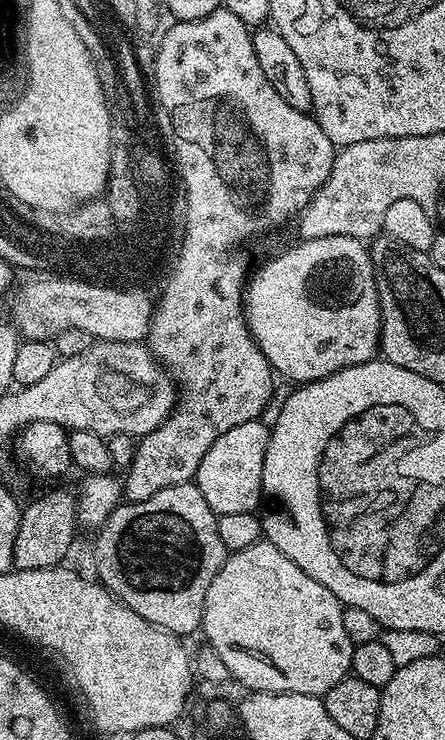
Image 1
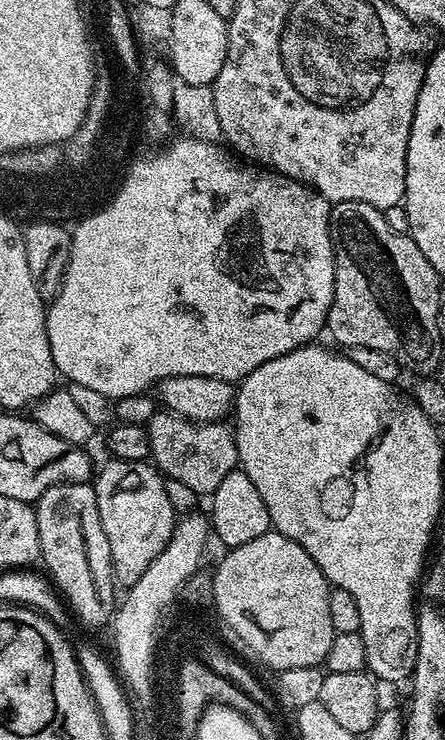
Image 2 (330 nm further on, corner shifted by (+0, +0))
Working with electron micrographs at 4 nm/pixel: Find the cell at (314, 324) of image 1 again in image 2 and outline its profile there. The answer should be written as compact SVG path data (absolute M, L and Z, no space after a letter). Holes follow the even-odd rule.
M184 134L181 140L176 140L173 144L161 147L150 158L144 159L144 164L136 164L136 172L128 175L128 184L114 196L113 200L97 207L97 212L92 212L77 228L71 229L72 247L68 258L68 268L64 272L64 282L58 291L51 297L46 308L48 317L48 337L50 338L50 350L54 354L57 373L64 376L68 382L78 386L87 386L89 390L95 390L97 394L105 396L109 402L124 400L127 396L136 396L139 392L144 392L148 387L159 385L161 380L166 378L178 378L179 376L201 376L202 378L218 378L229 382L239 382L245 380L258 366L270 362L274 358L282 358L282 354L290 354L298 350L303 344L311 344L317 339L319 332L325 331L328 322L328 311L334 298L334 250L332 249L332 239L330 238L330 226L328 225L328 213L330 211L329 201L314 191L314 189L300 184L297 180L291 180L288 176L281 176L279 172L271 170L256 170L247 163L241 162L231 151L225 150L219 143L210 141L200 141L194 137Z

